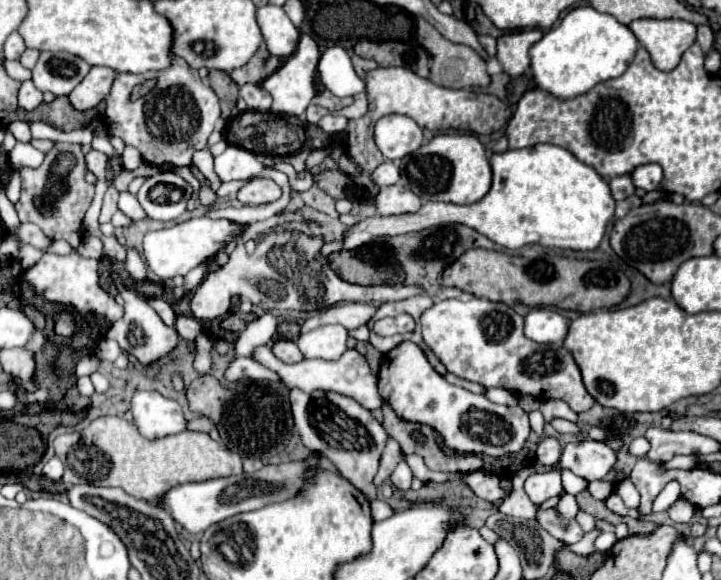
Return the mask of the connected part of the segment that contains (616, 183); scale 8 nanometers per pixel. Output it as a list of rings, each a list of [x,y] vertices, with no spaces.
[[[619,175],[619,177],[609,179],[609,189],[611,189],[611,195],[615,197],[615,201],[621,201],[621,199],[633,195],[635,185],[631,183],[629,175]]]

